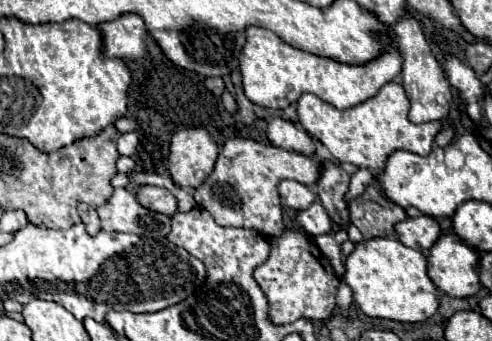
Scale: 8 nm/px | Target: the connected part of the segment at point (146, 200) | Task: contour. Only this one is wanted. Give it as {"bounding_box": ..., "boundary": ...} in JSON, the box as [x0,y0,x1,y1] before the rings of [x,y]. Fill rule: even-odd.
{"bounding_box":[136,185,178,217],"boundary":[[[142,185],[142,187],[138,187],[136,199],[138,199],[138,203],[144,205],[146,209],[156,211],[156,213],[164,213],[164,215],[168,215],[168,217],[172,217],[172,215],[178,211],[174,195],[172,195],[168,189],[164,189],[164,187]]]}

